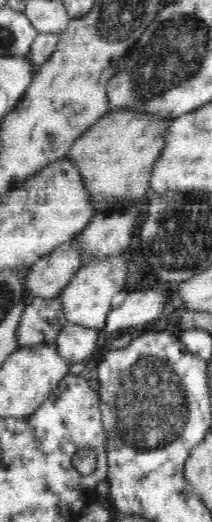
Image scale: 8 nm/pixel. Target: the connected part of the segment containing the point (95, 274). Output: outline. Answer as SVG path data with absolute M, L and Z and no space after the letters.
M122 253L108 258L93 258L81 266L60 293L60 309L68 325L83 326L84 329L101 330L112 310L111 299L117 295L127 281L127 261Z

